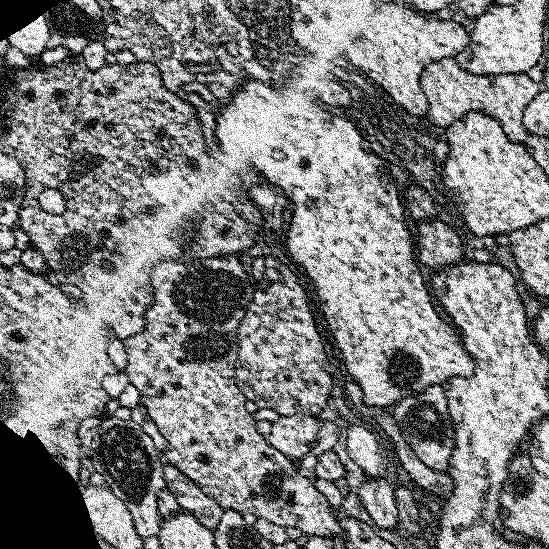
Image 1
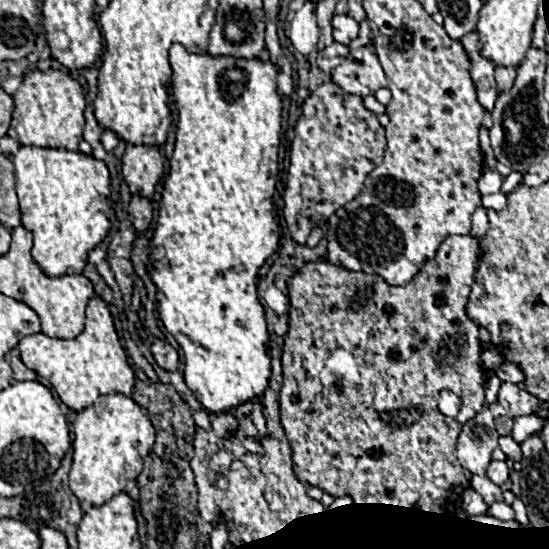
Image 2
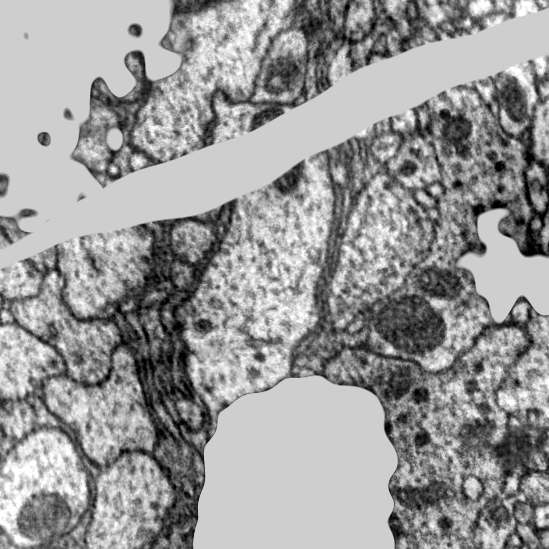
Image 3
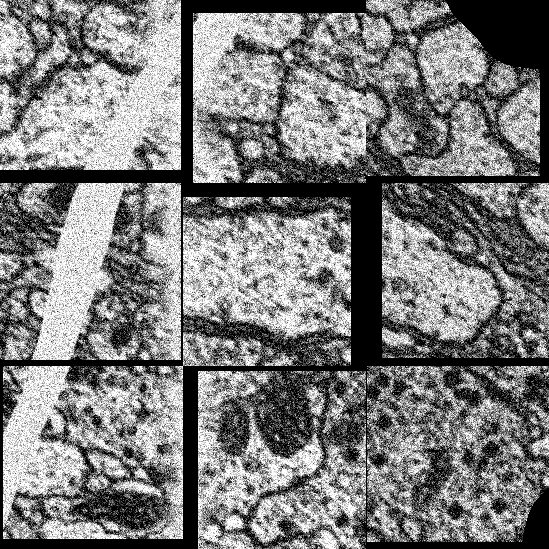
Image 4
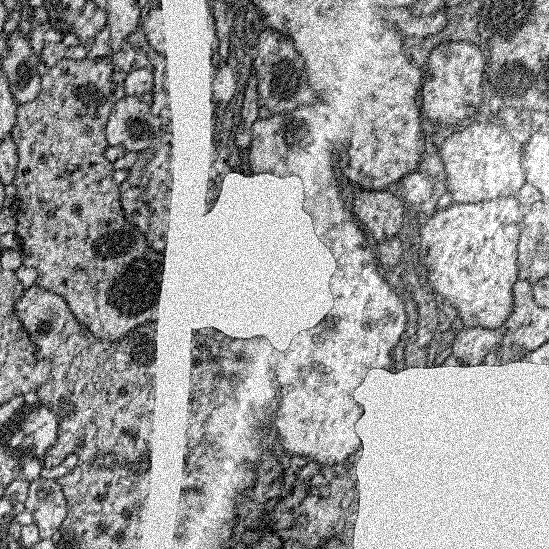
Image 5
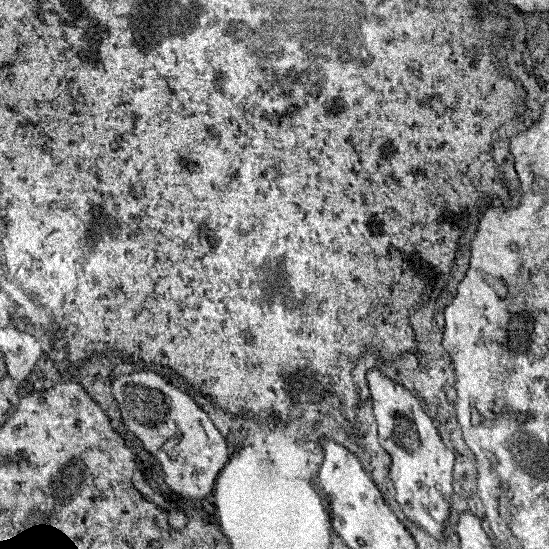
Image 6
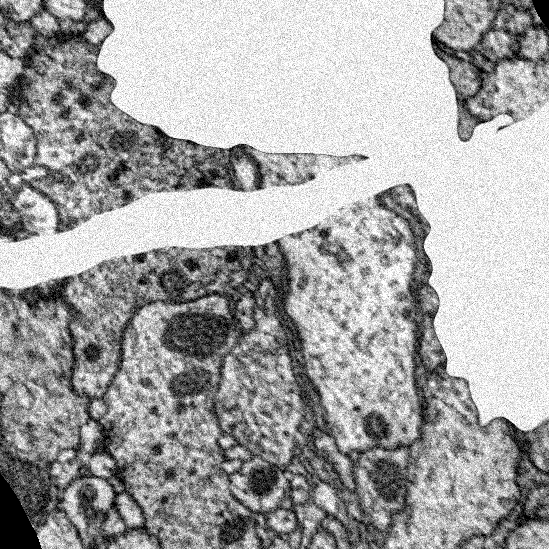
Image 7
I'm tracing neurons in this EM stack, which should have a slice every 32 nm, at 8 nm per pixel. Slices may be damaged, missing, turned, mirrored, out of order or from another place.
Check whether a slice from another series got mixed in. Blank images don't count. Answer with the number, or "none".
6

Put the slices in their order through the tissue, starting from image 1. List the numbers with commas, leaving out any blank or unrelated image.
1, 2, 3, 4, 5, 7

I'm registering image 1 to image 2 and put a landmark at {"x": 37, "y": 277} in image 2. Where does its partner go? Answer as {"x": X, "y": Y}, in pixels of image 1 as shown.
{"x": 483, "y": 102}

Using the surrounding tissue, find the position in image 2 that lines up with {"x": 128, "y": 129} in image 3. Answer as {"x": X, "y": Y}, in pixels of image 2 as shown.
{"x": 91, "y": 100}

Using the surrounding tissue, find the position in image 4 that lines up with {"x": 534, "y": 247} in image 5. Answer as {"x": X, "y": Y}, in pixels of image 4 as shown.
{"x": 345, "y": 65}

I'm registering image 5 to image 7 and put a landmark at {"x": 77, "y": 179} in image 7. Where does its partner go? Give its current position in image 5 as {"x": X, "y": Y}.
{"x": 89, "y": 448}

